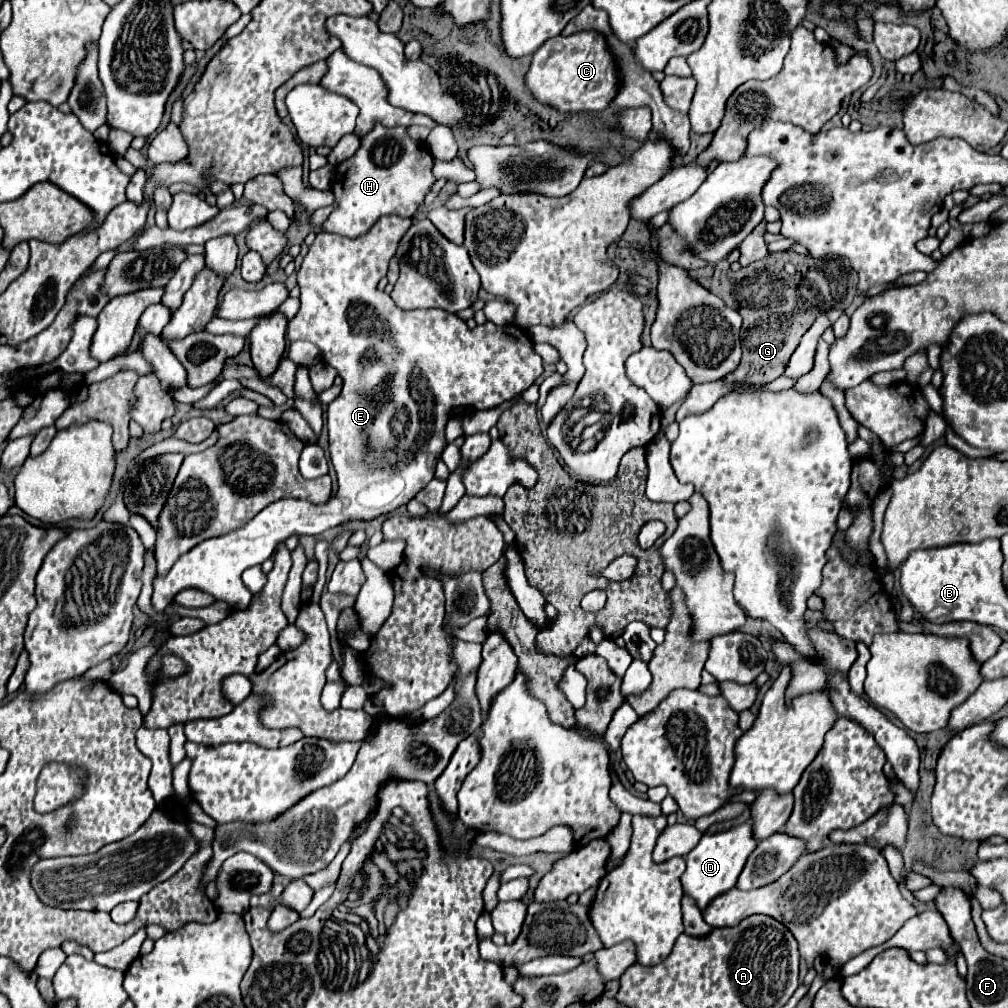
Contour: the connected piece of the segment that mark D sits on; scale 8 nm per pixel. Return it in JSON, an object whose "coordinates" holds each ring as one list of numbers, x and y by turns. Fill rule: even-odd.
{"coordinates":[[753,820,725,830,717,834,703,834,699,844,687,854,687,870,681,876,683,890,697,902,699,908,705,908,715,896,731,890,737,884,737,878,749,858,749,854,757,848,757,840,753,836]]}

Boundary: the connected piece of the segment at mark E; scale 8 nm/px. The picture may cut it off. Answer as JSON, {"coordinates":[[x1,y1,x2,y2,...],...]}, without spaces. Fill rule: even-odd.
{"coordinates":[[383,216,375,222,375,226,359,236,359,238,345,238,345,236,339,236,339,234,329,234,329,232,321,232,317,234,313,246,309,248,299,272,297,272,297,284,301,288,301,308,297,312,297,316,289,322,289,330,287,330,287,336,295,342,295,340,309,340,313,344,317,344,323,352,323,360,327,364,331,364,337,374,343,378,343,388,341,388,341,394,327,406,327,426,329,426,329,452,331,452,331,462,335,466,335,472,337,472,337,492,335,496,331,496,325,504,317,506,317,504,311,504,311,502,303,502,303,500,277,500,275,504,269,504,265,510,262,510,252,520,241,526,241,528,235,528,231,530,229,534,223,534,223,536,217,536,217,538,211,538,211,540,205,540,201,544,197,544,195,548,191,548,185,556,179,556,179,560,173,564,173,568,167,572,167,576,155,576,153,580,153,608,163,612,175,598,177,592,185,590,185,588,197,588,201,592,209,592,215,600,223,600,231,606,235,606,237,610,245,610,249,604,251,604,251,598,253,594,245,588,245,584,241,582,241,574,243,570,251,568,251,566,257,566,257,564,263,564,279,544,283,544,289,536,319,536,323,534,325,530,329,528,335,528,335,526,341,526,345,522,351,522,351,520,361,520,361,522,369,522,369,520,375,520,377,516,381,514,389,514,393,510,397,510,399,506,405,506,409,500,415,498,417,492,421,492,429,482,431,478,435,476,435,464,441,456,441,452,445,450,447,446,447,440,445,440,445,426,449,422,449,418,457,412,463,412,463,410,491,410,491,408,497,408,501,406,503,402,509,402,509,400,515,400,517,396,521,396,521,392,525,392,533,382,535,378,543,372,543,362,541,362,541,356,537,356,533,352,533,344,531,340,523,334,521,340,517,340,515,336,507,334,505,332,505,326,497,326,493,322,485,322,483,326,477,326,475,330,469,330,467,328,467,322,461,320,459,316,455,314,449,314,449,312,441,312,441,310,399,310,391,296,387,292,381,292,377,290,377,284,379,280,387,274,387,266,389,266,389,260,393,258,393,254,397,252,397,246,403,238,403,234,407,234,409,226,413,222,409,218,399,218,399,216]]}

